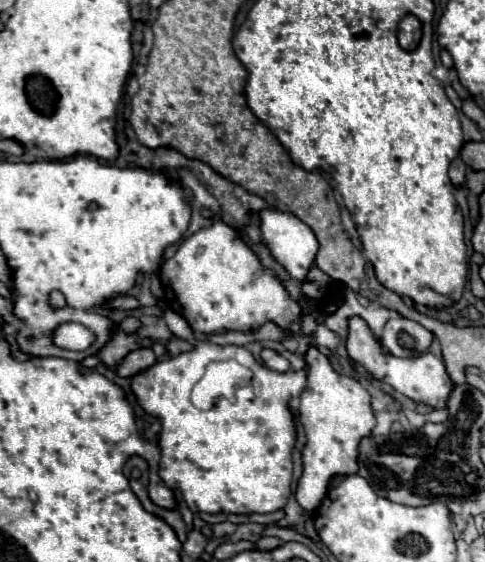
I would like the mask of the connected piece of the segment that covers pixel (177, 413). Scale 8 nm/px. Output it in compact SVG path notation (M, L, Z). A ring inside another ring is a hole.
M165 311L163 319L167 321L167 327L175 331L175 335L189 337L193 351L181 353L173 359L155 363L153 367L145 369L143 373L135 375L131 381L131 391L137 397L139 405L149 415L159 415L161 419L161 431L158 445L161 451L158 474L165 485L171 489L181 491L183 500L193 513L273 513L287 505L287 499L291 495L291 479L293 479L293 461L291 451L297 441L297 427L295 417L291 411L287 411L287 399L297 397L305 387L305 371L289 371L289 373L277 373L269 371L261 363L253 359L253 355L245 347L237 345L215 345L207 339L197 339L185 319L177 315L175 311ZM237 359L241 365L249 367L253 371L253 381L247 387L241 387L237 391L237 401L231 403L227 399L221 399L213 407L213 411L201 411L197 409L189 393L205 371L205 365L211 361L227 361Z

